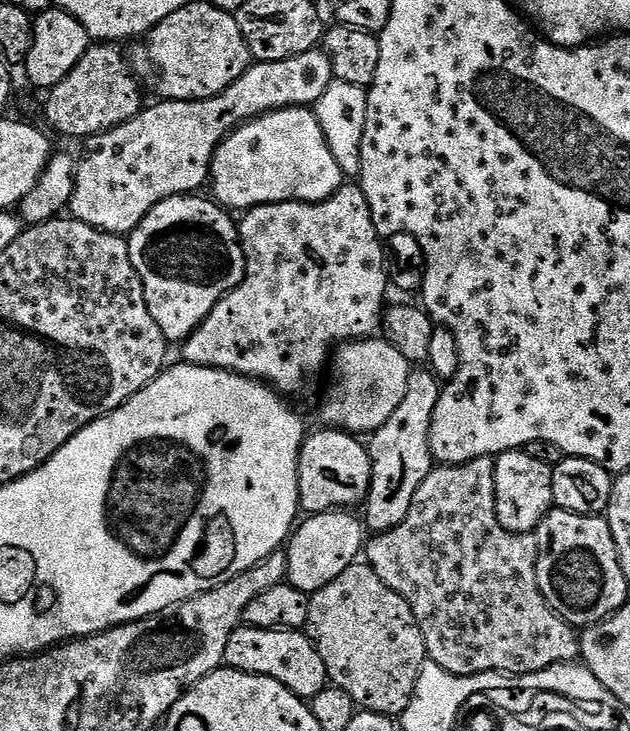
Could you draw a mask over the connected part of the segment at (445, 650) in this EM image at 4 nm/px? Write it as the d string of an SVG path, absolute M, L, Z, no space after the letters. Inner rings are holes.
M483 456L474 458L465 464L446 464L433 467L432 473L418 486L418 494L414 494L414 502L410 502L410 511L394 530L389 532L377 532L367 541L366 562L406 602L410 602L410 610L414 610L414 618L418 618L418 626L424 635L428 660L442 670L446 670L455 676L473 676L483 672L505 672L508 676L525 676L546 670L555 664L570 664L581 659L580 636L577 629L567 624L557 612L542 598L542 590L538 586L538 554L540 547L535 535L527 532L511 532L498 522L498 510L496 509L496 487L494 486L494 474L496 462L493 457Z

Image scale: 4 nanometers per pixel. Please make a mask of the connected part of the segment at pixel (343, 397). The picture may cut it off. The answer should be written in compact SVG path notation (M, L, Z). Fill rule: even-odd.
M369 338L367 340L353 340L345 342L335 349L334 368L336 364L336 377L332 380L332 389L328 392L328 397L324 400L324 420L325 425L336 430L343 430L353 434L371 434L387 422L390 414L398 410L398 402L406 398L406 382L410 365L408 359L394 345L389 344L384 338Z

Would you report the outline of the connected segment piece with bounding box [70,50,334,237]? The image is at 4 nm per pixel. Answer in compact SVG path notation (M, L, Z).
M313 50L306 54L298 54L289 60L279 60L278 62L256 62L252 67L246 70L246 74L242 74L242 78L238 78L238 82L234 82L226 90L222 90L222 94L218 94L209 100L166 100L161 99L160 104L156 104L153 108L145 107L134 118L130 118L126 122L122 122L117 128L111 128L108 132L97 132L95 136L87 137L88 153L84 157L79 157L76 165L76 189L72 195L72 203L70 212L75 219L86 222L90 226L94 226L103 232L109 232L115 236L127 237L142 222L142 218L146 218L146 214L150 214L150 210L154 210L154 206L158 206L158 202L169 200L172 196L187 196L196 194L201 191L200 187L207 185L210 180L212 171L212 159L218 150L218 146L224 139L235 132L241 124L247 124L250 120L257 120L259 116L264 116L268 112L278 112L281 108L307 108L315 106L322 98L322 94L326 94L326 90L332 85L334 77L332 74L332 63L328 57L328 53L323 50Z

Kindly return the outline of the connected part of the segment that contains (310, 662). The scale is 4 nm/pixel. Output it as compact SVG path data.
M247 626L236 628L234 634L230 634L230 642L226 642L224 664L246 674L274 678L274 682L282 682L286 690L305 702L311 702L330 684L322 654L314 650L314 642L310 642L310 638L303 631L291 632L281 628L262 630Z

